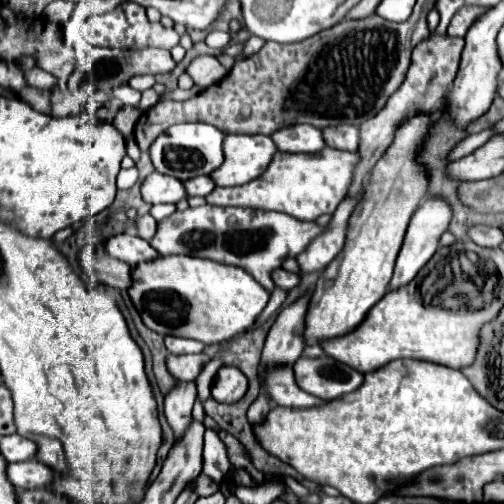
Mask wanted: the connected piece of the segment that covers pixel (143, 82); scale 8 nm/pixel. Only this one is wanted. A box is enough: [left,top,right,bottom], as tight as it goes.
[128,76,154,92]

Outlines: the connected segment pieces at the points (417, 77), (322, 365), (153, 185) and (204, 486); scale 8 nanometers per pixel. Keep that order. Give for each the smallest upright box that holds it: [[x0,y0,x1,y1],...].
[[346,32,464,198],[294,356,362,400],[142,172,184,204],[188,474,220,496]]

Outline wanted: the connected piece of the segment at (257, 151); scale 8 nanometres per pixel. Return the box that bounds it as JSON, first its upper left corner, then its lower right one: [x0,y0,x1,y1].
[210,136,276,186]

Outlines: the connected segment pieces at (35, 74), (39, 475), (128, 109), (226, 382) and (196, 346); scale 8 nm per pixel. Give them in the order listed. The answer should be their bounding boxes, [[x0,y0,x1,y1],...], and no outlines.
[[24,67,59,90],[6,460,56,490],[112,106,140,138],[210,366,248,404],[166,336,204,354]]

